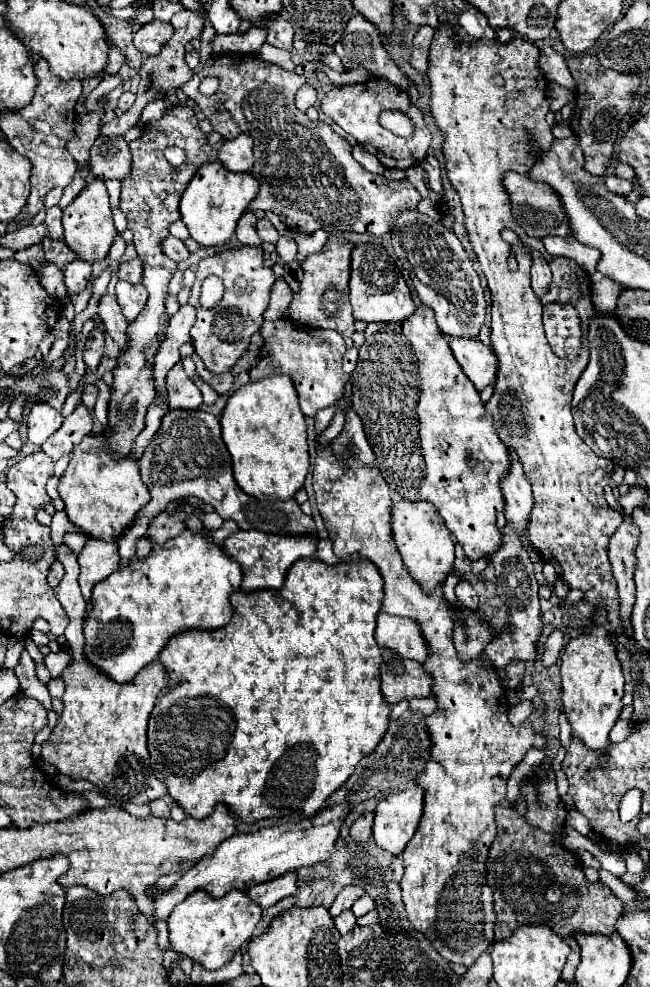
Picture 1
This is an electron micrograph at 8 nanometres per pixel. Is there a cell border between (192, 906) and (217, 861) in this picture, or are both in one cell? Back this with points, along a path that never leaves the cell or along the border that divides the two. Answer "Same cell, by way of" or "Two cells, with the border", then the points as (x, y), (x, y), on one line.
Two cells, with the border (168, 919), (173, 909), (179, 903), (182, 903), (187, 895), (190, 895), (197, 889), (207, 891), (215, 899), (224, 897), (226, 892), (234, 889)

